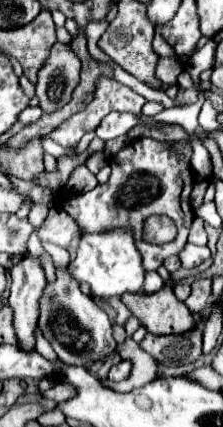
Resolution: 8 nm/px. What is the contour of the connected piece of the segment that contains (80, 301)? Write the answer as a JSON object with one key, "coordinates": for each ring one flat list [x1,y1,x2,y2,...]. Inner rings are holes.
{"coordinates":[[55,268,55,280,47,282,39,298,39,320,37,326,43,330,45,338,57,352,57,356,71,366,89,368,93,362,107,358,115,350,115,340,111,336,111,320,107,312,89,296,79,290,67,268],[69,310,69,322,67,322]]}

